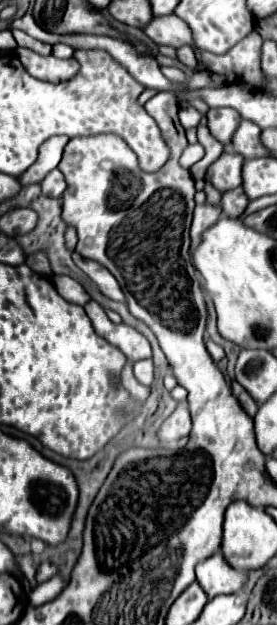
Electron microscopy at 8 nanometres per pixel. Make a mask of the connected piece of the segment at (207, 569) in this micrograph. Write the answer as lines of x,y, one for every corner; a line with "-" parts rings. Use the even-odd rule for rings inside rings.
216,551
216,555
196,565
196,581
202,585
208,599
214,599
216,595
230,595
240,591
248,581
248,573
232,569
224,555

